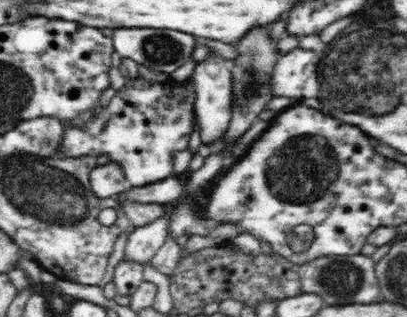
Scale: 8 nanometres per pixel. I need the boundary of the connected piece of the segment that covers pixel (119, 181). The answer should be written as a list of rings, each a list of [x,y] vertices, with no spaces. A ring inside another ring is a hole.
[[[111,160],[105,166],[96,166],[90,173],[92,193],[100,199],[113,198],[114,195],[132,187],[126,179],[121,163]]]

